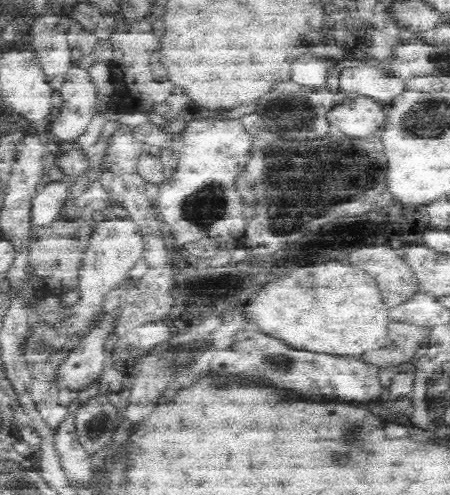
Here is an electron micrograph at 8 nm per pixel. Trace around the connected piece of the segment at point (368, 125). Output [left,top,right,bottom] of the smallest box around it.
[327,97,386,139]

